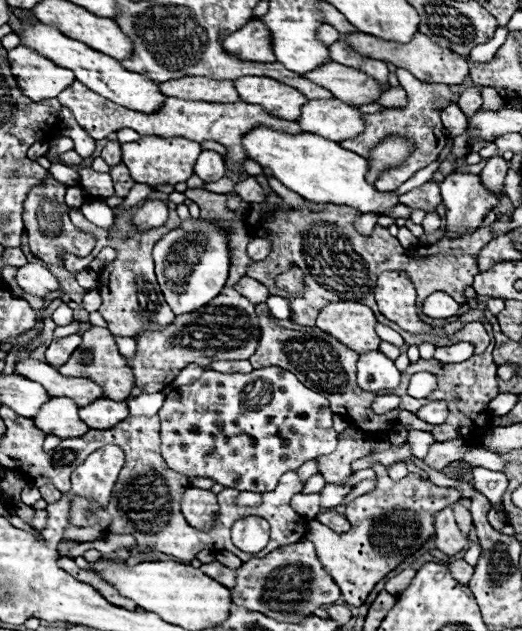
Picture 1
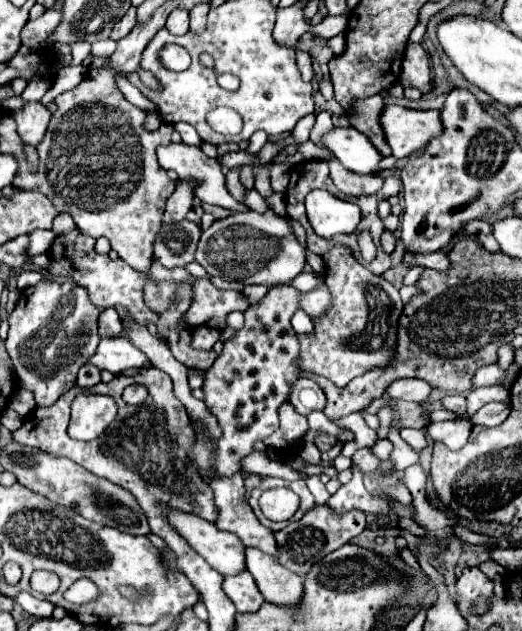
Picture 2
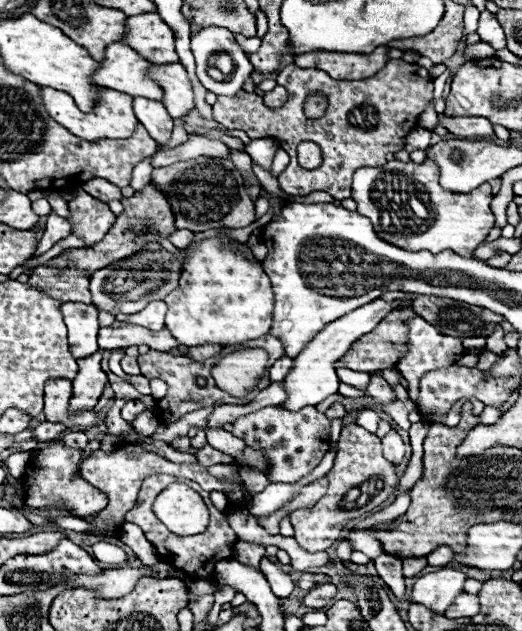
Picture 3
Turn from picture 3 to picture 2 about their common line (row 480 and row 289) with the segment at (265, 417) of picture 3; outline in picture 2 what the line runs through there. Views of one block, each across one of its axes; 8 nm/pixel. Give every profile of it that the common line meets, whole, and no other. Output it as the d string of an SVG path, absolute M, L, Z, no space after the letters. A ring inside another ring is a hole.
M274 286L270 292L258 302L248 308L246 324L238 330L236 338L224 344L222 354L216 358L216 364L208 368L204 378L204 402L208 410L218 418L222 428L222 438L212 440L208 430L202 424L194 424L194 448L190 452L192 462L204 476L204 482L210 484L210 472L216 468L216 474L230 476L242 472L240 460L252 452L254 442L262 442L268 438L278 424L278 408L286 402L292 384L298 378L298 338L294 328L290 326L292 314L300 308L298 306L300 292L292 286ZM208 442L216 442L216 452L212 454L206 448Z

